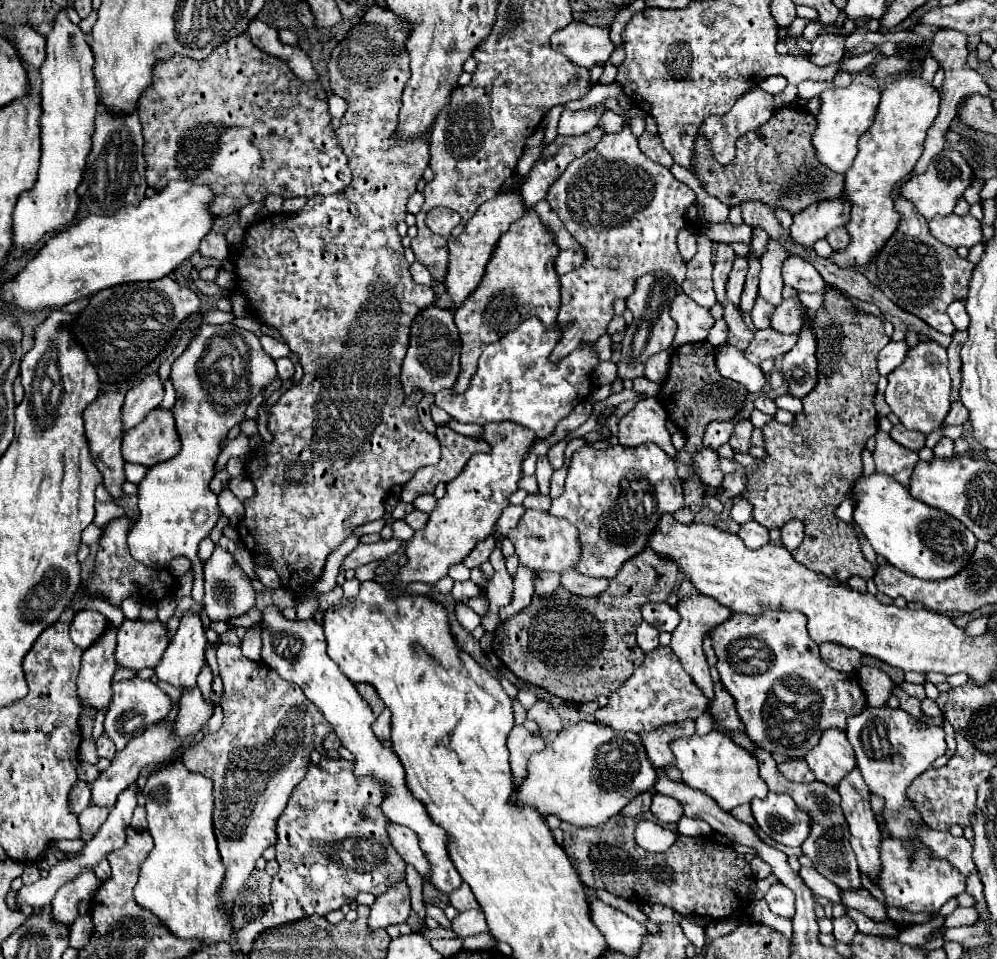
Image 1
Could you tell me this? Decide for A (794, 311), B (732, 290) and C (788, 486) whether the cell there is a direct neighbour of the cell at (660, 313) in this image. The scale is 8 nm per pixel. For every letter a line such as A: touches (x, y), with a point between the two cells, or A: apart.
A: apart
B: apart
C: apart

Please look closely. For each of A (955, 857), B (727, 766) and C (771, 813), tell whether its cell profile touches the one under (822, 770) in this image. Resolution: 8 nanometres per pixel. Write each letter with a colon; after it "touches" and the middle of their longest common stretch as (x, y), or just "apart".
A: touches (852, 748)
B: apart
C: apart

